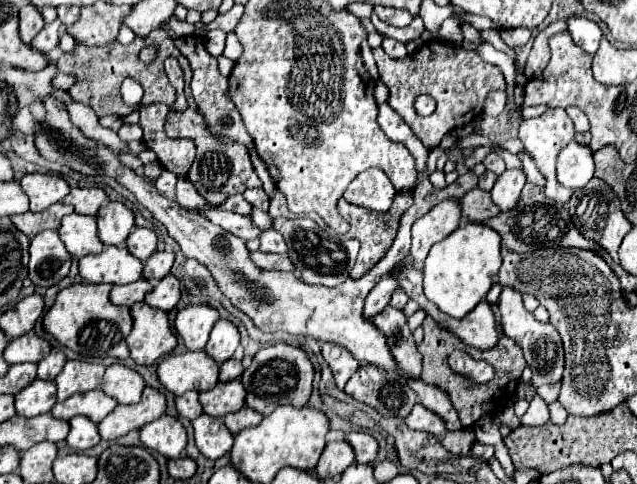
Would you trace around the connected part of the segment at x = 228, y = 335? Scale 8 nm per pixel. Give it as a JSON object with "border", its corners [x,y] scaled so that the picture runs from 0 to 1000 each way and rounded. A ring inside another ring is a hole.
{"border":[[[344,659],[331,684],[331,696],[328,696],[322,725],[341,750],[350,750],[359,738],[366,738],[372,717],[375,717],[375,684],[372,684],[369,667],[363,667],[356,659]]]}

